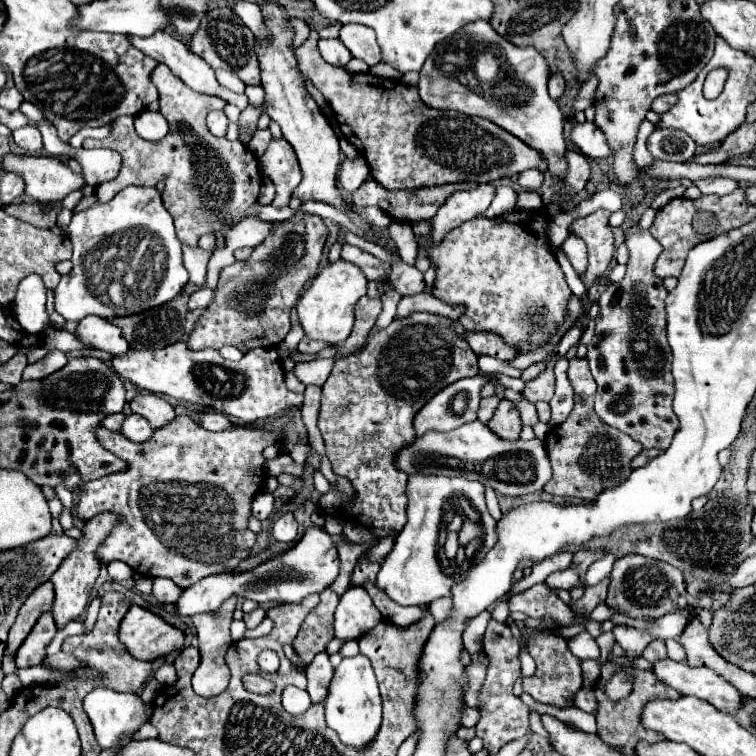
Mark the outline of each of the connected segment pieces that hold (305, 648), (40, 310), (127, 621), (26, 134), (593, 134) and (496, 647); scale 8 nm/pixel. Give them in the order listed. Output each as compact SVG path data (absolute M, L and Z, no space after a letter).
M332 589L320 593L320 603L304 619L296 639L292 641L294 651L304 665L314 659L316 653L324 651L328 641L334 637L334 609L338 605L338 595Z
M28 275L20 281L12 313L26 333L42 333L48 327L46 287L40 277Z
M132 605L120 623L120 643L140 661L156 661L182 649L184 633L158 615Z
M26 125L22 129L12 131L14 143L26 151L40 151L42 149L42 135L34 125Z
M578 123L570 131L570 141L578 151L590 159L606 159L608 157L608 145L604 145L604 135L600 129L596 129L594 123Z
M490 619L486 635L484 635L484 651L490 657L490 667L488 667L488 677L486 683L482 687L480 693L480 721L476 725L476 735L484 741L484 747L490 749L490 755L494 755L504 743L512 741L514 737L522 737L530 731L530 709L522 703L522 699L514 697L512 687L516 683L516 679L520 677L520 643L516 639L516 635L512 633L510 625L506 623L498 623L494 619Z

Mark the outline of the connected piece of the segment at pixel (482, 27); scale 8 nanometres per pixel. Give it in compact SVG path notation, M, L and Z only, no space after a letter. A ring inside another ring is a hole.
M482 21L480 25L474 23L470 27L464 27L460 31L462 37L468 37L472 41L472 51L474 51L474 81L472 83L462 83L460 79L454 79L454 75L448 75L440 69L440 55L438 49L440 45L434 49L434 53L428 57L428 61L424 63L422 71L420 71L420 97L428 107L434 109L454 109L458 113L470 115L470 117L482 117L488 119L492 123L496 123L498 127L502 127L504 131L516 135L518 139L522 139L526 145L530 145L532 149L540 151L542 157L548 161L548 173L554 177L554 191L562 191L564 187L564 177L566 177L566 139L564 139L564 117L562 111L558 107L558 103L548 95L546 83L550 77L550 69L544 57L540 57L540 53L536 53L534 47L516 47L510 41L506 41L504 37L500 37L486 21ZM500 69L512 69L508 75Z

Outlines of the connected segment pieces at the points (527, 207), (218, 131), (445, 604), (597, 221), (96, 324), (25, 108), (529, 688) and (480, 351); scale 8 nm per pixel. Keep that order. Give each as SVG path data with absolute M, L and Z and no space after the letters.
M518 191L518 201L516 201L516 209L520 211L536 211L540 207L542 199L536 191Z
M212 111L208 115L208 129L210 129L212 135L224 137L226 135L226 125L228 125L228 117L224 115L224 111Z
M446 597L446 599L436 599L436 601L432 601L430 603L430 611L434 613L434 619L436 621L444 621L444 617L448 617L448 609L450 609L450 597Z
M598 209L588 217L576 219L570 227L576 235L580 235L588 245L588 273L584 273L582 281L592 287L598 277L602 277L612 261L614 253L614 235L608 225L610 211Z
M94 315L84 317L78 323L78 335L84 345L92 345L110 355L124 355L130 349L120 329L116 329L116 325L112 325L108 319L102 317L94 317Z
M24 101L20 105L20 111L30 119L30 123L38 123L38 121L44 119L44 117L40 117L40 109L36 109L36 105L32 105L30 101Z
M538 635L526 643L526 649L536 661L536 675L523 678L523 691L543 704L554 705L559 709L572 707L574 697L582 687L582 667L580 659L568 651L566 639L558 635Z
M466 331L466 343L476 355L490 355L496 359L514 359L520 355L518 347L508 345L498 333L490 331Z

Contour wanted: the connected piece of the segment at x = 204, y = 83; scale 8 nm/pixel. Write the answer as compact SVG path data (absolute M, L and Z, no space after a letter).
M156 33L156 35L146 37L146 39L140 39L140 37L128 37L128 39L132 41L132 45L138 45L138 49L140 49L142 53L146 53L148 57L156 59L158 63L168 65L168 67L172 69L172 73L174 73L176 77L180 77L190 89L194 89L194 91L198 91L198 93L204 93L204 95L220 97L220 99L224 99L226 103L236 105L240 111L244 111L244 109L248 107L248 97L246 97L244 93L234 93L234 91L222 87L222 85L216 81L216 77L214 77L214 69L212 69L204 59L196 57L194 53L190 53L188 47L186 47L180 39L172 37L170 33Z

